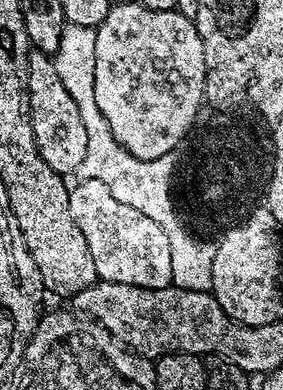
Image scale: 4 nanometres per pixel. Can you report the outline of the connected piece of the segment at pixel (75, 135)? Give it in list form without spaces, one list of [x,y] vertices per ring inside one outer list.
[[[39,52],[28,55],[28,103],[34,140],[42,160],[62,176],[75,175],[86,158],[86,126],[82,124],[82,116],[78,116],[78,104],[74,104],[70,92],[63,87],[56,63],[49,55]]]

